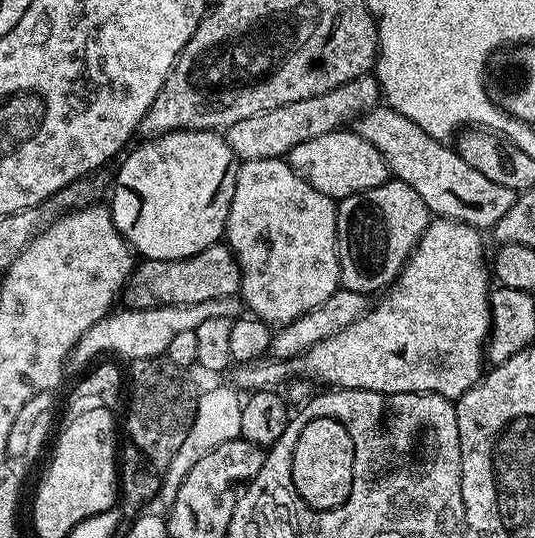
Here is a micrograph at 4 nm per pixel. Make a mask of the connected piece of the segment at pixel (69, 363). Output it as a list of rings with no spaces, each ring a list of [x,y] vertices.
[[[229,295],[228,297],[220,297],[216,301],[200,301],[200,305],[172,305],[171,307],[153,307],[152,309],[136,309],[135,307],[126,307],[125,309],[121,309],[122,311],[118,310],[119,309],[111,310],[109,315],[105,315],[100,321],[96,321],[96,325],[92,325],[92,329],[88,329],[88,333],[84,333],[84,335],[80,337],[78,341],[76,341],[76,345],[70,350],[70,355],[66,359],[66,367],[69,368],[69,370],[80,370],[81,367],[89,361],[89,359],[92,359],[91,361],[97,360],[99,357],[102,357],[97,357],[97,355],[102,355],[105,353],[105,351],[110,354],[107,355],[110,357],[116,357],[112,355],[123,355],[123,357],[126,358],[126,361],[135,361],[138,359],[157,359],[165,356],[168,345],[174,340],[175,337],[178,336],[179,333],[188,333],[189,331],[194,331],[196,329],[196,325],[201,325],[202,322],[208,321],[208,317],[224,317],[225,319],[233,320],[235,317],[243,314],[244,304],[241,298]]]

